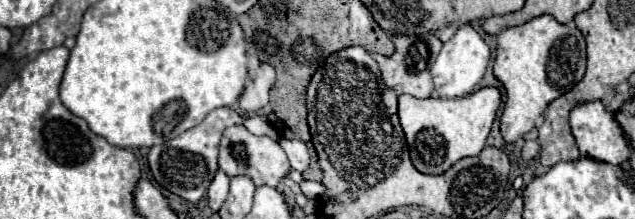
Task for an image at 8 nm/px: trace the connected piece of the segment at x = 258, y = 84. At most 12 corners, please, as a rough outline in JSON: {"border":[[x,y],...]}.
{"border":[[259,63],[239,99],[243,113],[267,105],[275,69]]}

